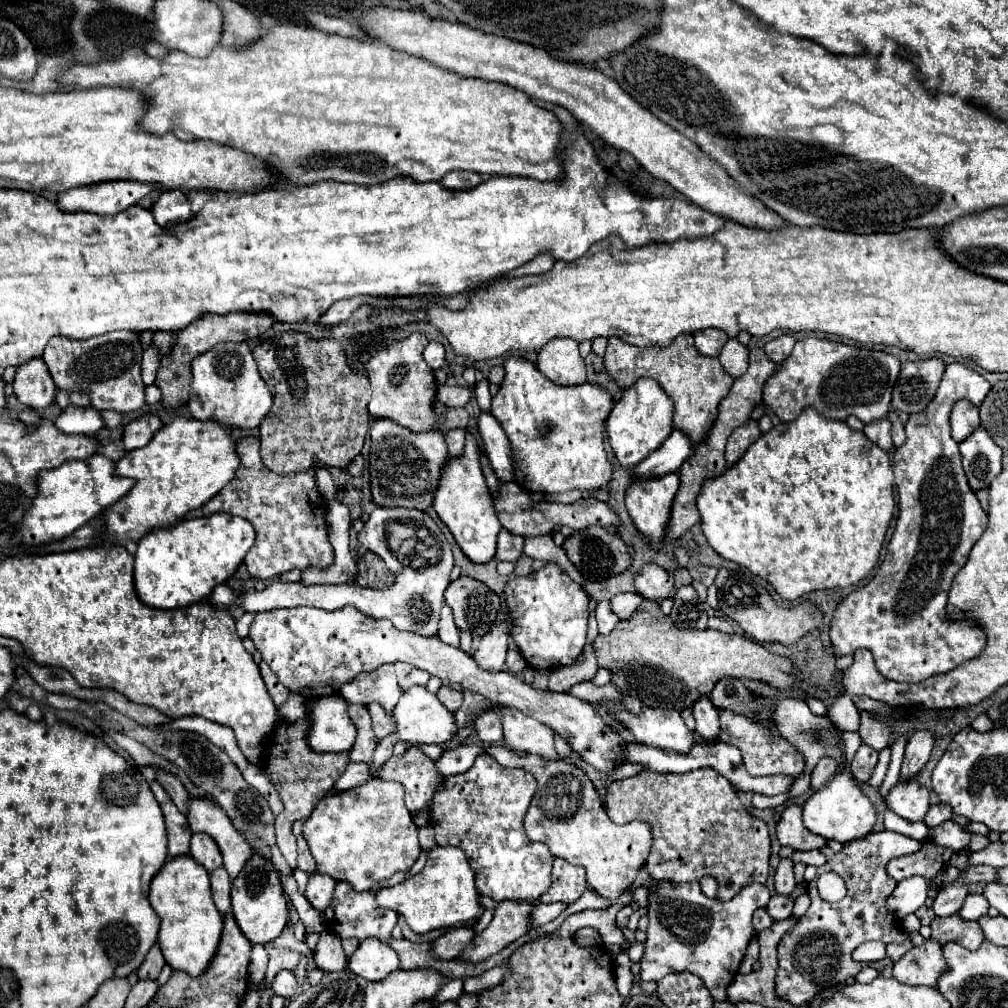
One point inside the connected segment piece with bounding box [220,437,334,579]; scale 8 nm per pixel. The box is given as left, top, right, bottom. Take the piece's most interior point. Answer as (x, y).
(287, 512)

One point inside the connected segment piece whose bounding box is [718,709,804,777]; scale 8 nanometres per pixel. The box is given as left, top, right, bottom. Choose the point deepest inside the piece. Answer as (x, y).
(765, 752)

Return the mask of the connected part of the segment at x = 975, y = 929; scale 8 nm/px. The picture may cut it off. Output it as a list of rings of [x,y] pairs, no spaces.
[[[958,914],[949,917],[936,917],[930,924],[931,938],[944,947],[946,943],[954,941],[970,951],[976,951],[980,943],[984,941],[984,933],[980,931],[980,925],[977,921],[963,920]]]

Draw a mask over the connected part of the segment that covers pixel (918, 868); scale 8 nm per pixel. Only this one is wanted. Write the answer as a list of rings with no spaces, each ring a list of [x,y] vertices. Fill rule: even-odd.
[[[932,841],[924,843],[920,851],[906,855],[906,857],[896,857],[888,863],[888,875],[896,881],[920,875],[924,879],[932,881],[940,873],[944,871],[944,859],[942,859],[944,849]]]

